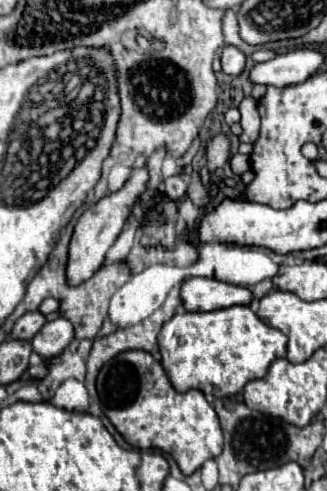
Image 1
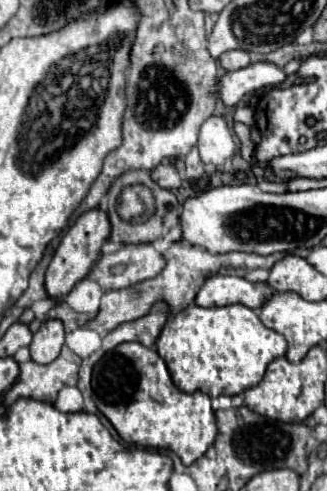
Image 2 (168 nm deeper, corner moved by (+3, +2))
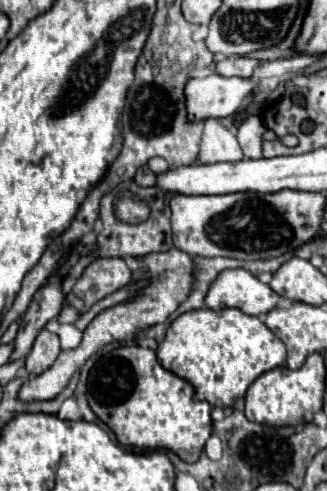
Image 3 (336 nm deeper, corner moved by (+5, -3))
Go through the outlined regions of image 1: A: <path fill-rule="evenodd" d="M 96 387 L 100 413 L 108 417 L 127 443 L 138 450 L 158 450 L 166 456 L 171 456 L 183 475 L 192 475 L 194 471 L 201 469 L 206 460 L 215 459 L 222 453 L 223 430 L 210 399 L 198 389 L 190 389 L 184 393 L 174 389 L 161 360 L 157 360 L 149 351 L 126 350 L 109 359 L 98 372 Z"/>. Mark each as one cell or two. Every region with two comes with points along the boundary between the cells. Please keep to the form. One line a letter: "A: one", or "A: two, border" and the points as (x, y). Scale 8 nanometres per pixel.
A: one

